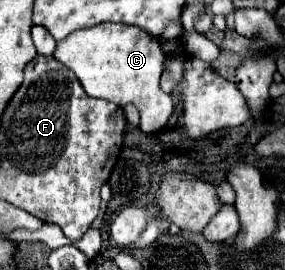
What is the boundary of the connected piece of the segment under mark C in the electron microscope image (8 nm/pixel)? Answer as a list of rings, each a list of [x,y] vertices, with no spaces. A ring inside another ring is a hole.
[[[103,23],[91,29],[75,31],[58,42],[54,57],[63,65],[73,67],[89,97],[105,99],[119,107],[133,103],[141,113],[139,127],[143,133],[161,131],[173,115],[173,97],[159,89],[165,53],[159,47],[159,39],[147,35],[147,31],[139,27]]]

